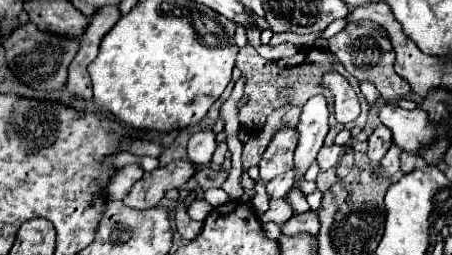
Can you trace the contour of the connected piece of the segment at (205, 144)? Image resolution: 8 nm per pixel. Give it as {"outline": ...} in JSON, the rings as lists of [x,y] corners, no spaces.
{"outline":[[[201,130],[189,138],[187,146],[187,156],[195,164],[209,164],[211,156],[215,152],[215,132],[211,130]]]}

